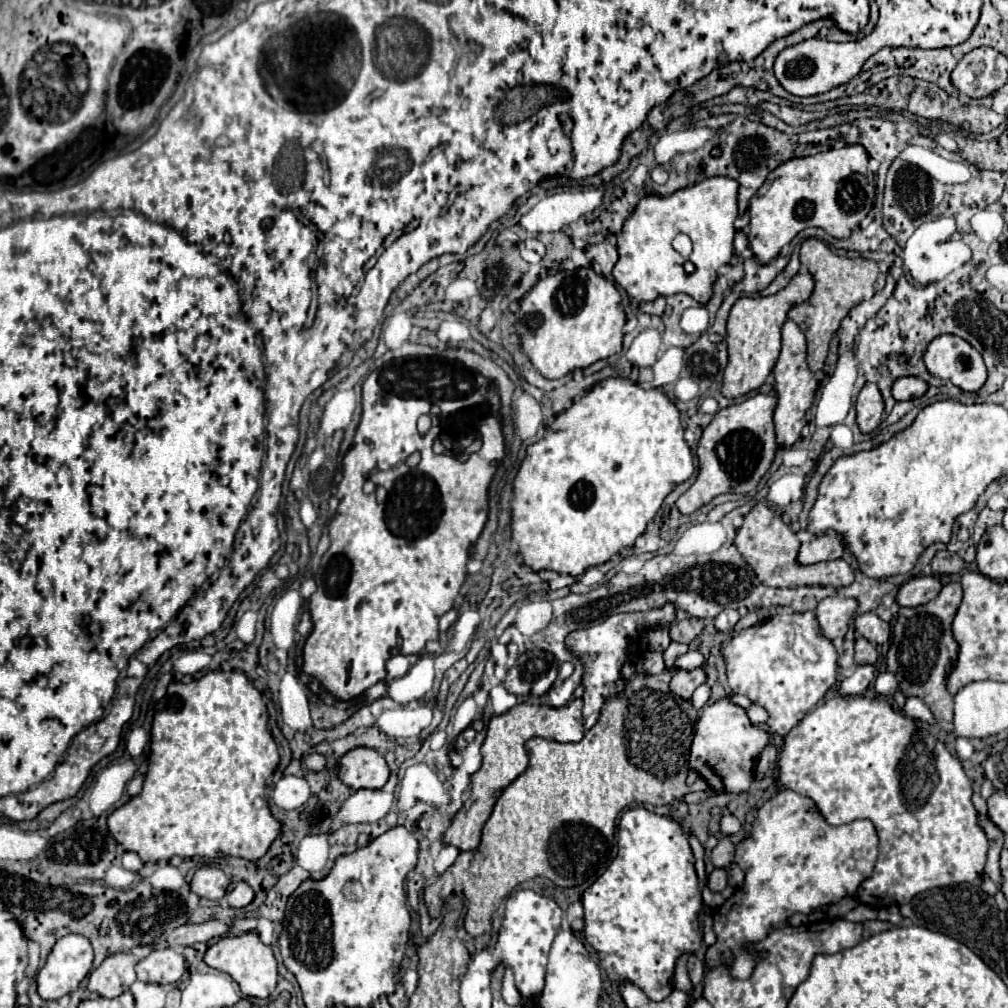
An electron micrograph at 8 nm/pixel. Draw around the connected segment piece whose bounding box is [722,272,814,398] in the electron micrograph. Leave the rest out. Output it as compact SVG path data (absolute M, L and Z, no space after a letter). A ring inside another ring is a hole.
M798 272L786 288L766 298L738 298L728 316L728 366L724 370L722 394L726 398L738 398L752 390L758 390L770 376L780 354L780 330L786 322L786 314L792 306L810 298L814 280L808 272Z

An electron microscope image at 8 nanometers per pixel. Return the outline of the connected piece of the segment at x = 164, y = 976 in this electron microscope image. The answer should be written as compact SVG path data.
M172 948L152 950L136 966L138 980L156 982L156 984L174 984L182 978L184 970L186 970L184 956Z

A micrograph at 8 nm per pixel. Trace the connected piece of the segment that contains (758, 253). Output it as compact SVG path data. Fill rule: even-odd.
M852 144L806 158L790 158L774 168L750 200L748 240L754 258L770 262L804 228L824 228L834 238L848 238L874 204L874 174L868 170L864 146Z

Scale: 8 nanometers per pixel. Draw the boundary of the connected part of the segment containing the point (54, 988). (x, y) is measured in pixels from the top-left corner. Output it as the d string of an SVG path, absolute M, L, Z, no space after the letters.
M80 934L62 936L38 972L38 994L44 1000L58 1000L70 994L92 970L92 960L90 940Z

